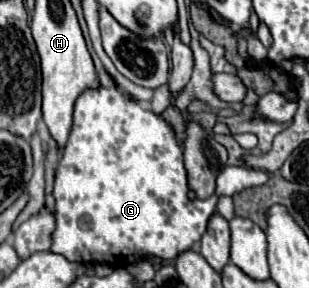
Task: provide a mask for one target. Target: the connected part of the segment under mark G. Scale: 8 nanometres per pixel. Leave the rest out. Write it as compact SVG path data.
M98 86L98 88L88 88L84 90L76 104L74 104L74 126L70 130L68 142L62 148L62 158L56 166L56 176L54 176L54 218L56 218L56 228L52 232L52 252L58 252L62 256L66 256L72 262L82 262L82 264L110 264L110 266L128 266L134 264L138 260L144 258L162 258L162 260L172 260L176 258L180 252L186 252L194 246L198 246L202 234L206 232L206 222L210 220L210 216L216 210L216 202L218 196L210 196L206 200L188 198L188 176L186 176L186 168L182 162L182 146L174 134L174 128L158 114L144 110L138 102L134 102L128 94L124 94L118 86L114 88L106 88L106 86Z

